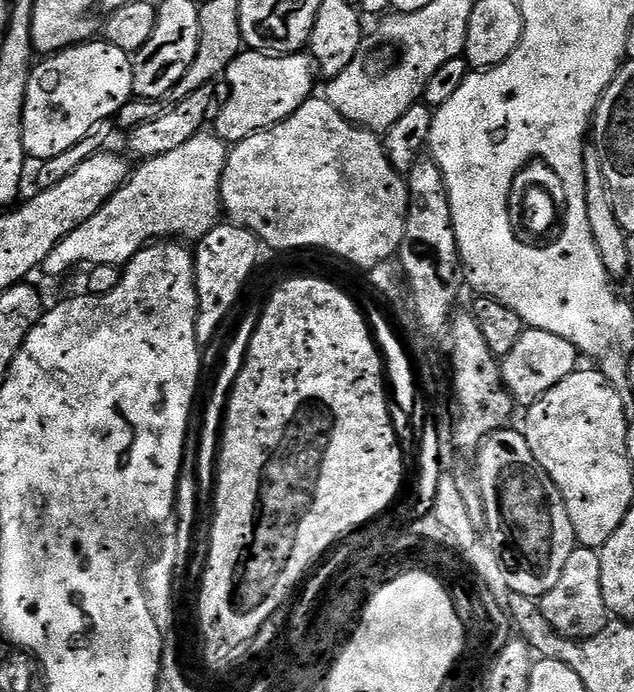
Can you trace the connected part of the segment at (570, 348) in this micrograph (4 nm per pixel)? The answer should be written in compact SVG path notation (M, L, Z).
M528 328L522 334L522 338L518 338L514 350L510 350L510 354L502 358L500 375L513 401L517 405L527 406L542 398L546 390L558 386L562 378L577 371L576 360L578 361L577 350L573 344L566 342L566 338L558 338L558 334L550 334L546 330Z

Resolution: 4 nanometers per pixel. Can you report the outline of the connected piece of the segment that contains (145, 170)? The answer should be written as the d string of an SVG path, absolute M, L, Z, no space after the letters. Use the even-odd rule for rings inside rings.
M203 130L176 150L145 159L141 168L137 172L135 169L130 179L101 206L98 214L79 224L50 250L42 265L43 271L67 277L76 270L71 268L79 264L127 265L153 242L169 238L199 242L222 220L220 187L229 151L229 145L221 137Z

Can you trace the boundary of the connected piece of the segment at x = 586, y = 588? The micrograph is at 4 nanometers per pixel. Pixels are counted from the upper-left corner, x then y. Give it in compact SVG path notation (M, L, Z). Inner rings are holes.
M576 547L566 561L566 570L562 570L562 578L546 595L539 597L542 618L558 634L571 640L589 640L594 634L602 634L602 630L610 623L610 613L606 606L606 598L602 598L602 562L600 553L594 548Z

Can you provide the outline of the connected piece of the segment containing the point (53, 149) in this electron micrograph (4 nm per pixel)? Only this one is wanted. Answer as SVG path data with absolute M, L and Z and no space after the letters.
M103 38L77 42L73 48L57 51L57 56L35 65L28 73L22 142L25 153L43 162L70 150L100 124L111 121L133 99L133 57Z

